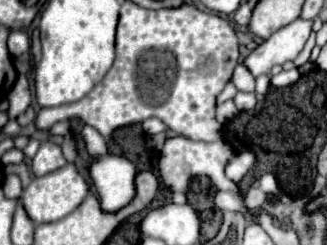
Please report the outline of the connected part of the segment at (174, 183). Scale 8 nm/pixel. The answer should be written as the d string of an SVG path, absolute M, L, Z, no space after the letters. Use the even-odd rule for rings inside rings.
M172 137L164 143L162 155L160 155L160 175L166 183L166 187L176 193L176 191L186 191L192 177L200 177L200 175L208 175L212 179L212 183L222 189L222 191L234 191L238 193L238 185L234 181L230 181L224 175L224 165L230 157L232 149L226 141L216 141L216 143L202 143L202 141L190 141L186 137Z

